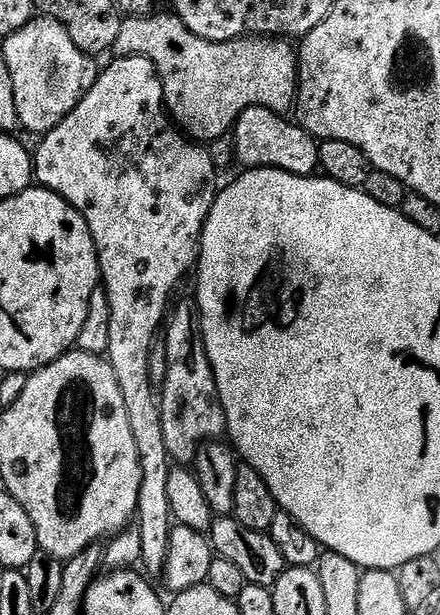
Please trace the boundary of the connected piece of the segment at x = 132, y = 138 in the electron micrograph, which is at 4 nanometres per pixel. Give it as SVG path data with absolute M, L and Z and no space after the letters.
M117 57L113 59L113 62L106 69L102 68L98 72L97 81L85 92L83 99L71 111L71 115L67 115L67 119L63 119L63 123L59 123L59 127L55 127L50 133L44 134L40 141L41 146L38 147L37 153L35 149L36 184L42 189L55 191L60 197L67 199L67 203L71 203L71 207L75 207L75 211L79 211L83 215L83 219L87 219L87 227L91 231L93 242L97 248L97 261L101 265L101 281L103 282L107 299L111 303L111 343L109 344L107 360L111 371L115 371L115 383L119 383L119 392L123 394L123 403L127 406L127 420L131 422L131 435L135 439L135 451L139 451L139 459L141 460L141 486L139 487L139 503L135 514L135 526L139 531L140 546L142 548L139 565L150 578L160 578L165 572L167 543L171 539L171 531L173 530L173 525L171 524L173 512L171 511L171 503L167 503L167 479L169 478L171 462L167 451L167 443L163 443L161 406L158 394L155 392L155 385L153 389L153 373L149 370L149 360L153 357L153 340L156 337L158 340L159 330L166 320L167 310L171 305L169 296L172 295L173 288L180 283L181 276L188 269L190 272L199 260L201 228L205 226L205 220L208 219L213 201L219 192L217 169L213 166L212 155L205 150L208 148L202 147L198 142L186 136L171 120L165 107L165 96L163 95L161 80L157 74L157 68L142 57Z

